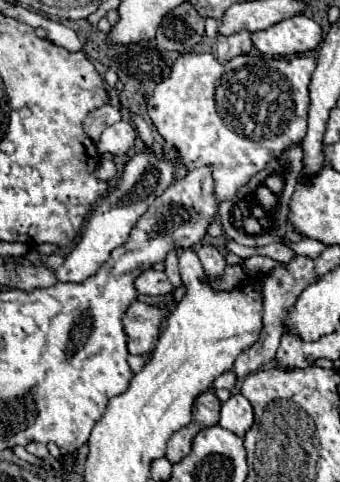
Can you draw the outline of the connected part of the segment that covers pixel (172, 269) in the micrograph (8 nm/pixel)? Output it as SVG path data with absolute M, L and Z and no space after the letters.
M170 251L170 253L166 255L164 271L166 271L166 275L168 275L168 279L172 281L174 287L180 287L180 285L182 285L180 273L178 273L178 255L176 255L176 251Z

